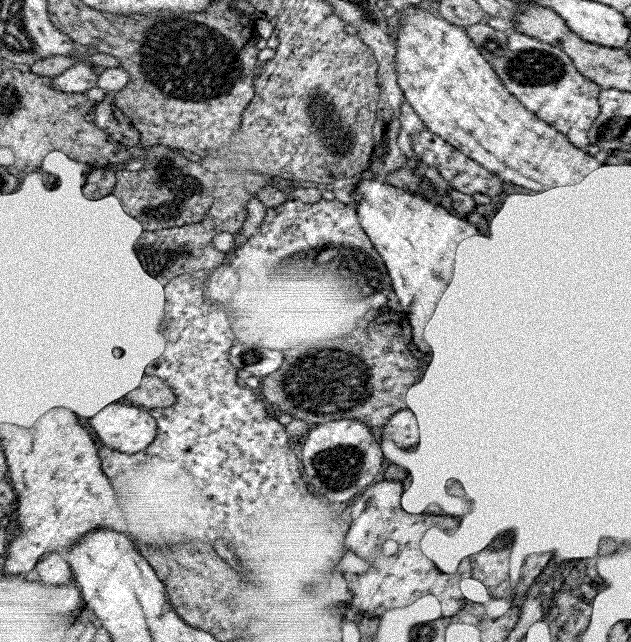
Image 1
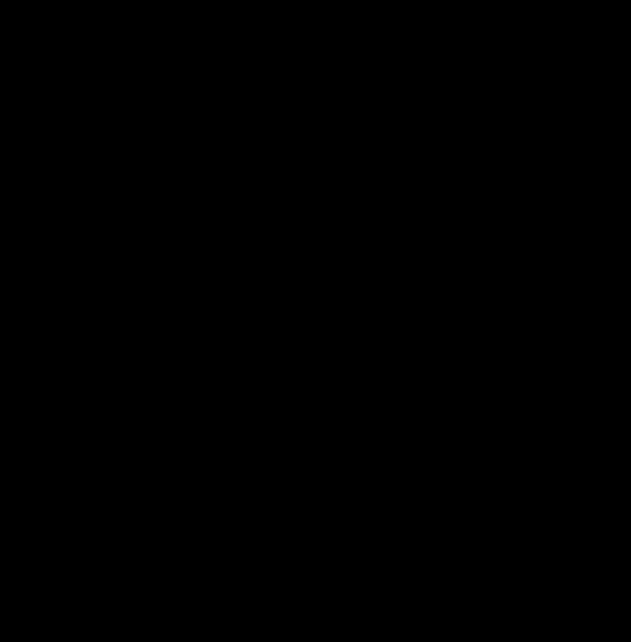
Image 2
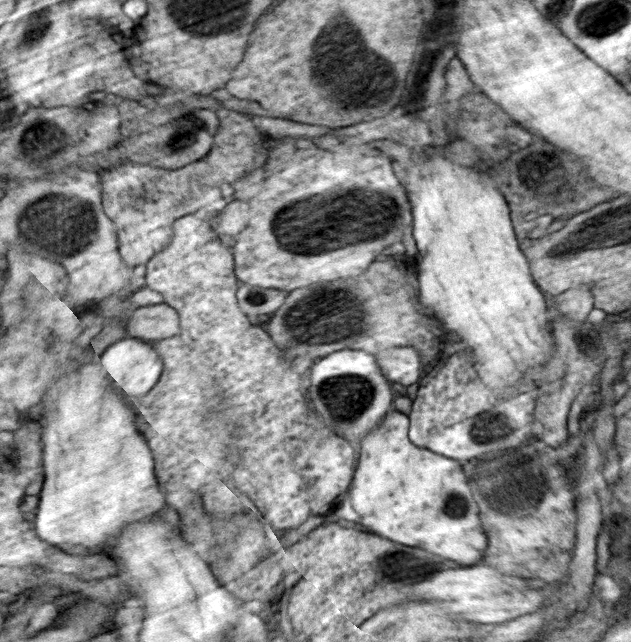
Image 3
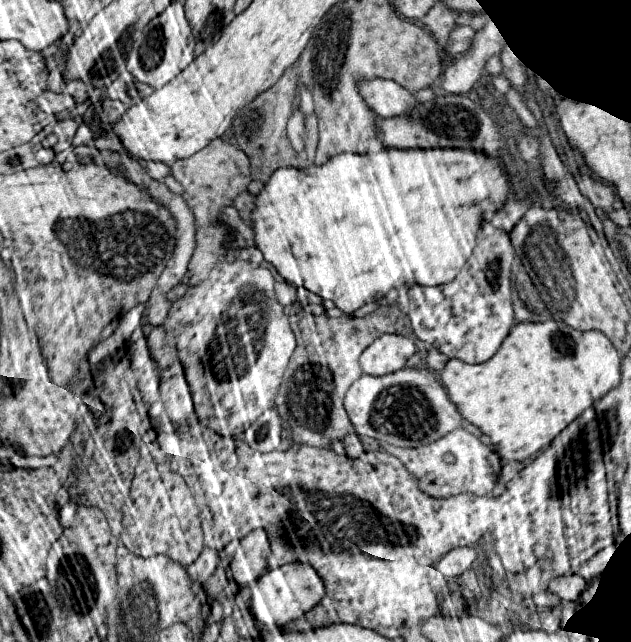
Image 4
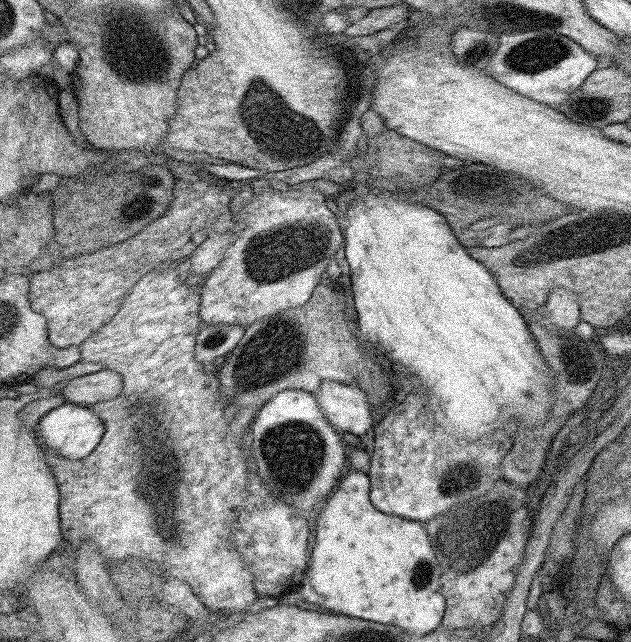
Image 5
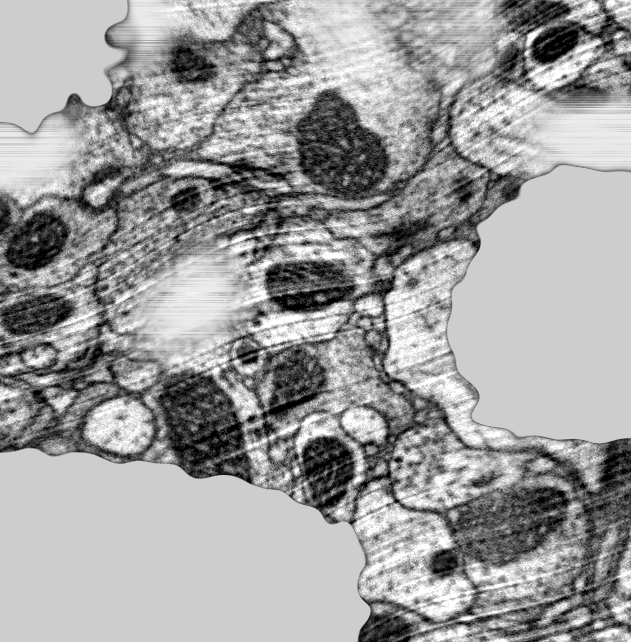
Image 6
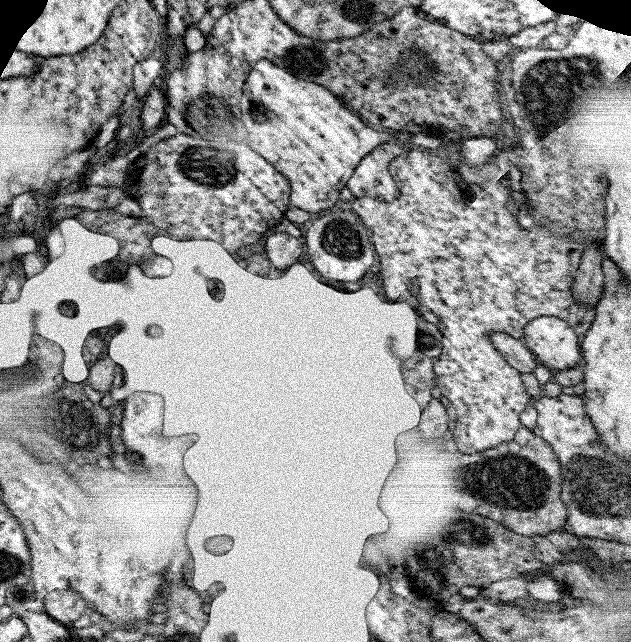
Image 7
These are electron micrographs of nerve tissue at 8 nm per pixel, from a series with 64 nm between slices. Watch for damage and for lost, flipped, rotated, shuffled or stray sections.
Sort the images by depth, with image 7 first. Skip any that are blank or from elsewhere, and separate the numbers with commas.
7, 1, 3, 5, 4, 6

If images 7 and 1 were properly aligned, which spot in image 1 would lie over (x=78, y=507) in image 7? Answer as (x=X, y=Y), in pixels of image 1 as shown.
(x=484, y=147)

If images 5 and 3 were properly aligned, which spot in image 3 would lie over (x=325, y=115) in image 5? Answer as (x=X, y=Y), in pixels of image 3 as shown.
(x=406, y=57)

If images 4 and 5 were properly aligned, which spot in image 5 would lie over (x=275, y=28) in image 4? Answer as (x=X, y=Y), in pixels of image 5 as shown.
(x=597, y=176)

